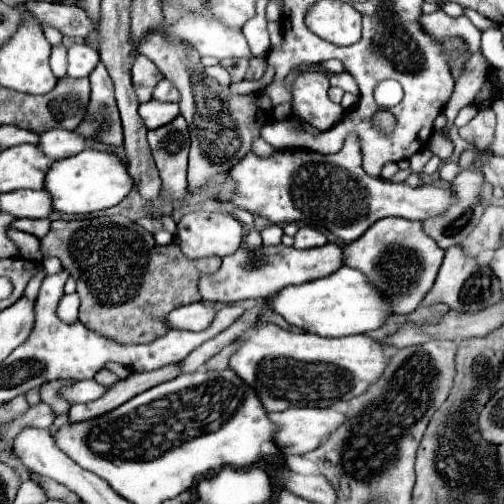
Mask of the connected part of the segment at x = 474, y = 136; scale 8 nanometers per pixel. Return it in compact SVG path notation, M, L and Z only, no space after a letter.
M490 108L478 110L478 114L460 128L460 136L476 150L486 150L486 138L494 138L496 115Z

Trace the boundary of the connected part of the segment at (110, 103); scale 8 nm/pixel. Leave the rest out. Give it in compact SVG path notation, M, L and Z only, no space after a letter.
M102 62L90 74L92 96L88 102L88 112L84 122L78 126L78 132L86 138L96 138L102 144L118 146L118 108L114 98L114 84L108 76Z

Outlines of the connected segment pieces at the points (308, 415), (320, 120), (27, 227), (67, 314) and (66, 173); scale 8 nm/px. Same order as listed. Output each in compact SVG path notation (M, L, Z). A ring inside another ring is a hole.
M290 408L272 412L270 420L280 426L276 444L284 454L306 454L338 430L346 418L332 408Z
M306 72L294 82L292 116L312 128L330 130L344 114L340 104L328 98L328 76L324 72Z
M18 218L12 222L14 228L34 234L36 238L44 238L48 234L48 220L30 220L30 218Z
M66 294L58 304L58 316L64 322L76 322L78 320L78 306L80 306L78 294Z
M84 150L76 156L56 160L46 176L46 190L52 194L54 210L66 214L92 214L120 204L134 182L126 170L126 162L112 154L100 150Z

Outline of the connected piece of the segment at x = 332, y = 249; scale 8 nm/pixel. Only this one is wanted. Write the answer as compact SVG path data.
M332 242L320 248L308 248L308 250L296 250L284 244L262 246L252 254L246 254L244 246L240 246L236 254L222 258L222 266L218 272L210 276L202 276L200 294L202 294L202 300L206 302L222 302L222 304L234 304L248 298L264 300L278 294L286 286L324 278L342 266L344 266L344 250L342 246Z

